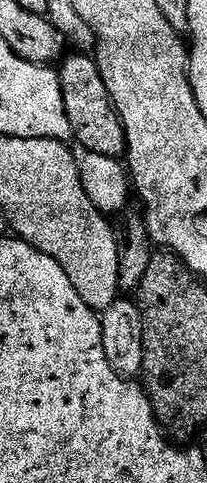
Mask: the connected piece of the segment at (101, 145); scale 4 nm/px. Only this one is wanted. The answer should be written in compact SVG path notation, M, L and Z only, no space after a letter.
M75 52L72 55L72 58L64 57L57 70L61 96L65 100L65 116L69 116L71 138L79 141L86 153L122 159L127 153L125 128L105 88L105 80L101 80L99 65L94 57L86 53Z

